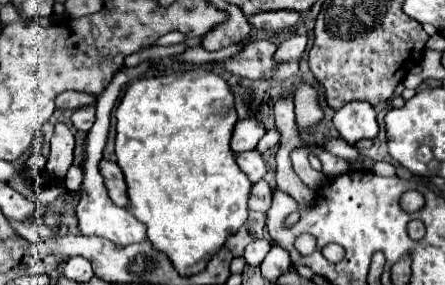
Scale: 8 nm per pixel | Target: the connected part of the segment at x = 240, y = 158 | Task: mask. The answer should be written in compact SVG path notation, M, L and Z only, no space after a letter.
M254 149L254 151L238 153L238 155L236 155L236 163L238 163L238 167L248 175L248 179L250 179L252 183L260 181L260 179L268 173L266 163L264 163L262 155L260 155L256 149Z

